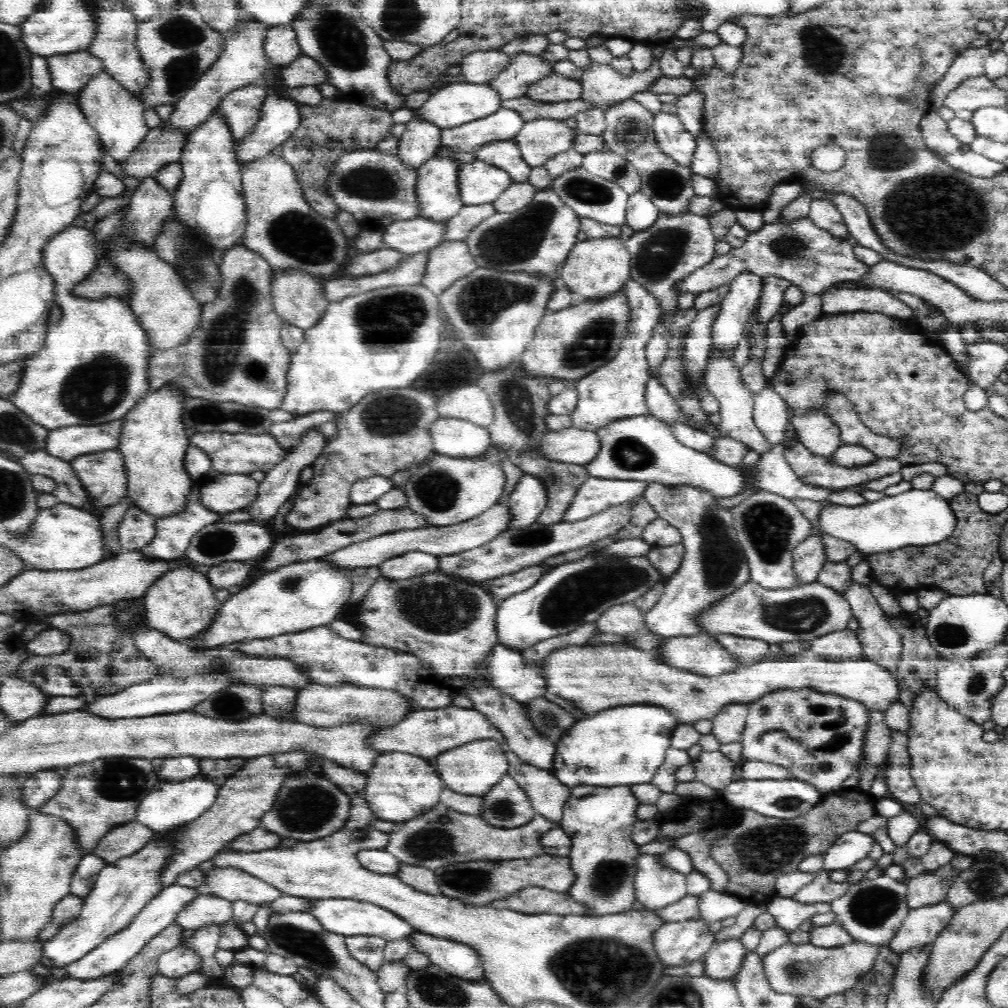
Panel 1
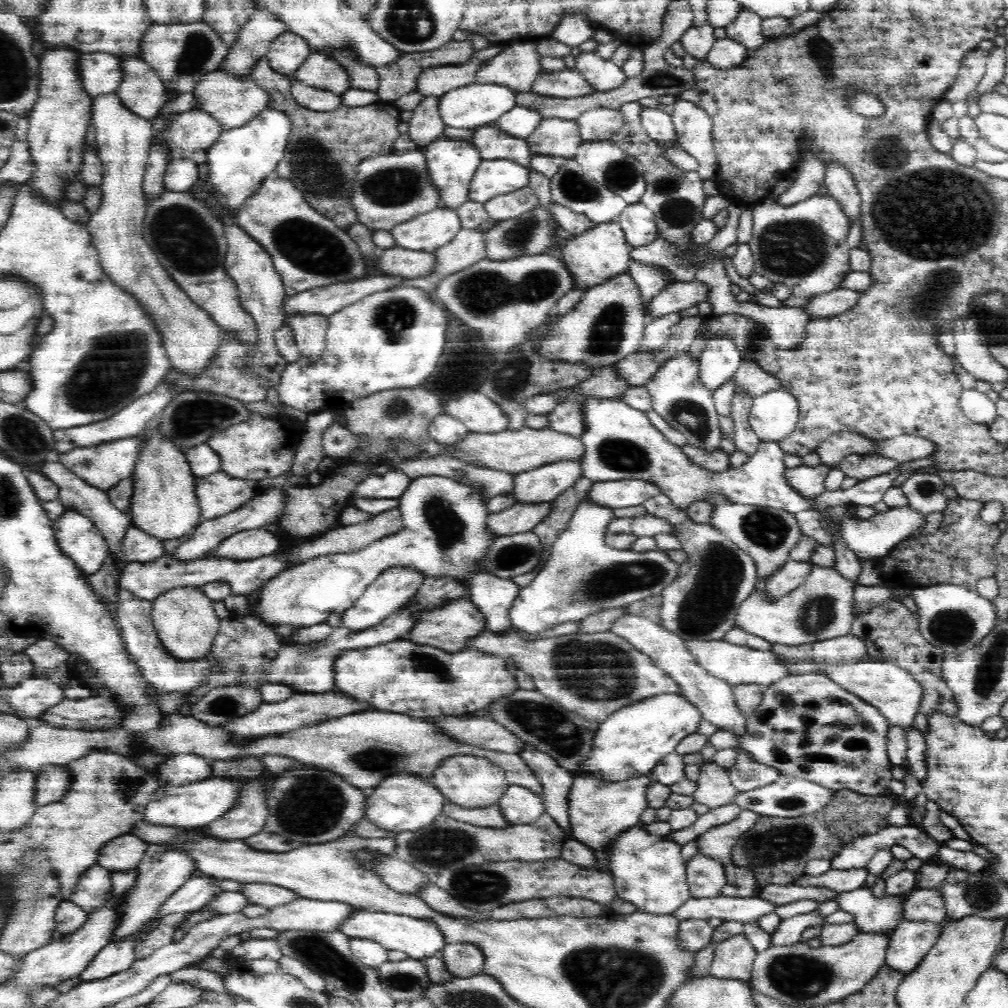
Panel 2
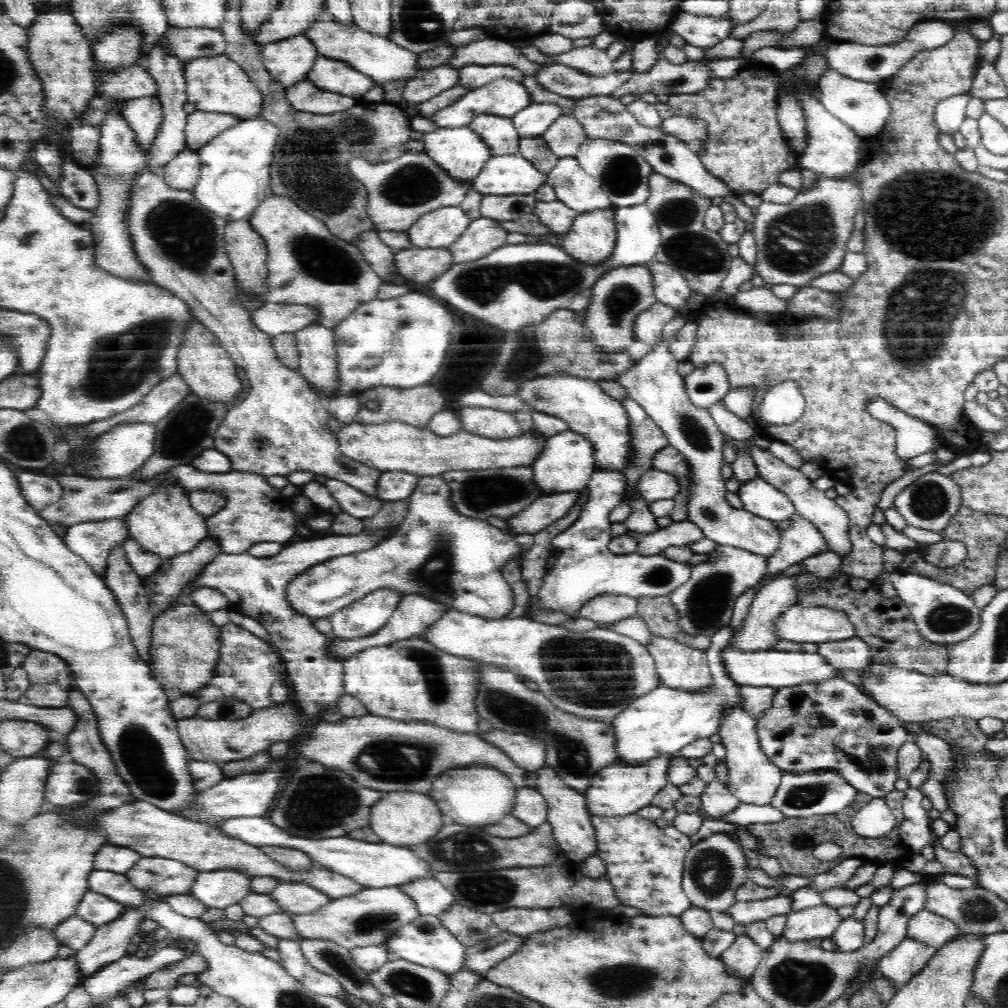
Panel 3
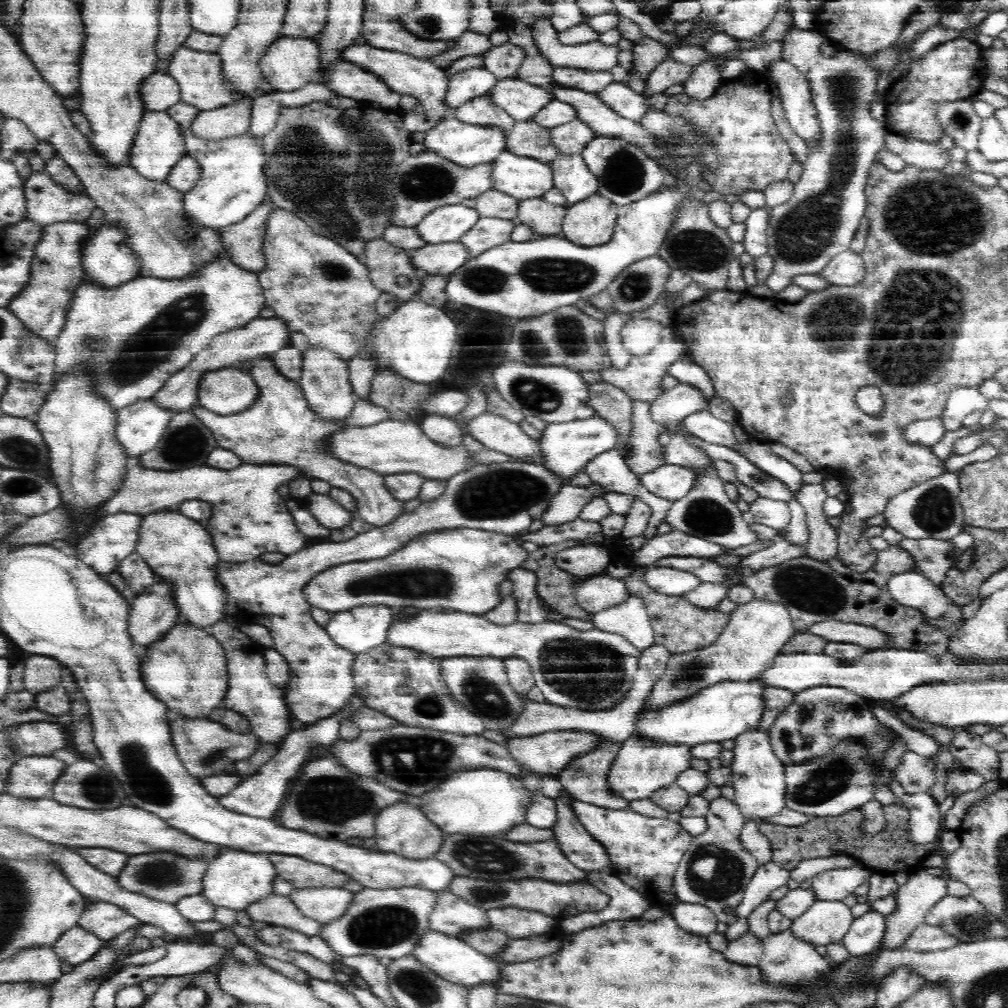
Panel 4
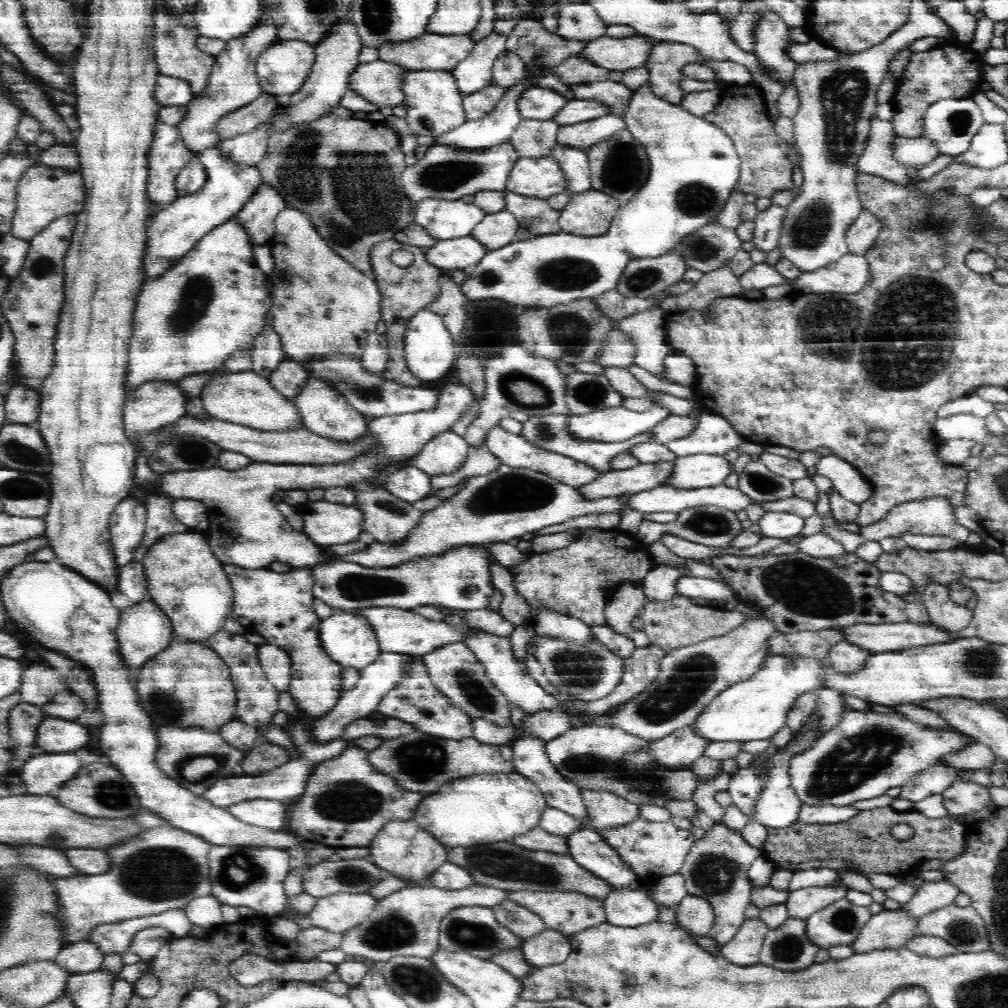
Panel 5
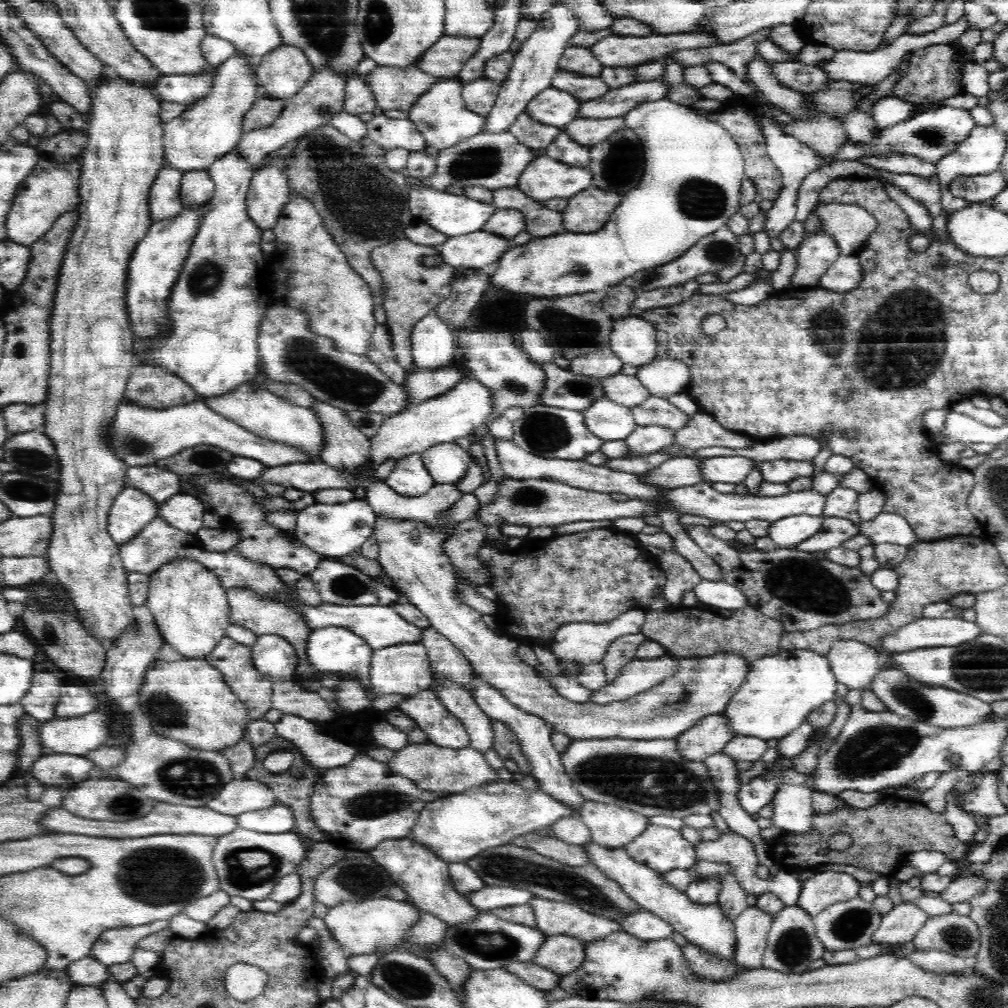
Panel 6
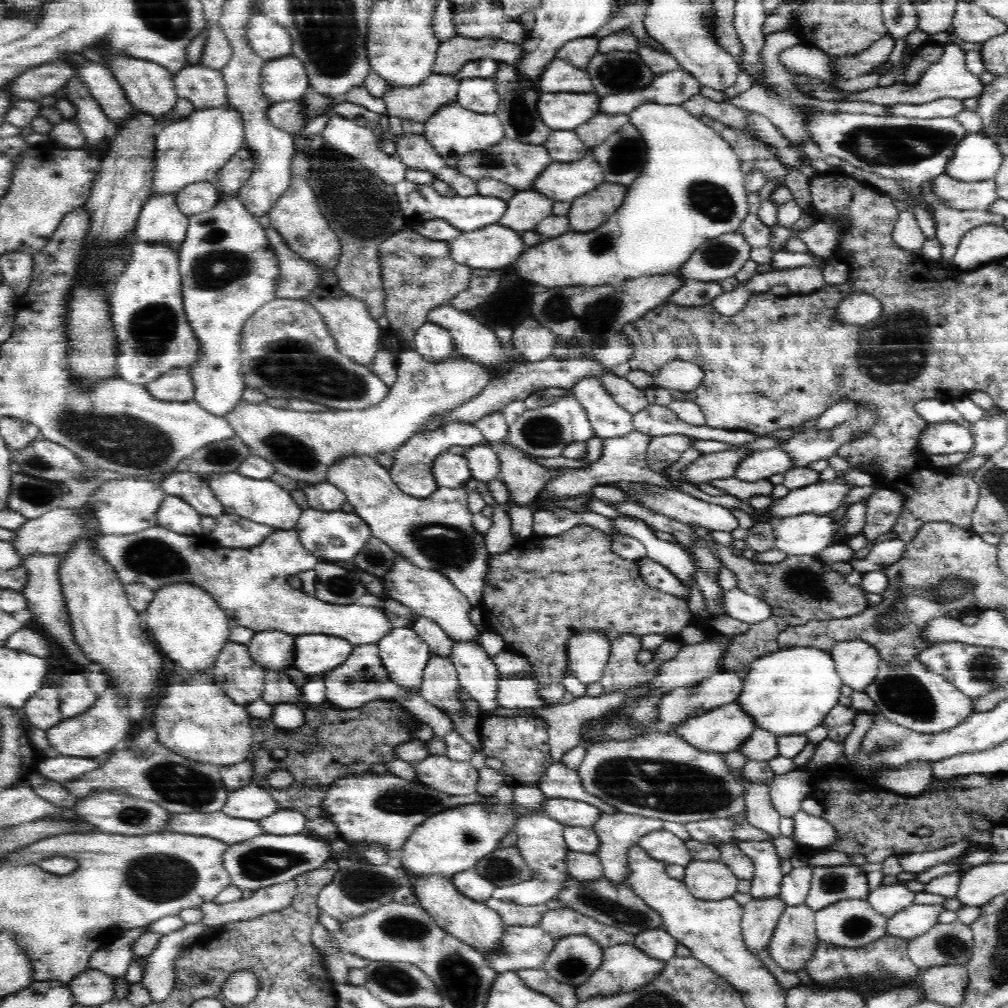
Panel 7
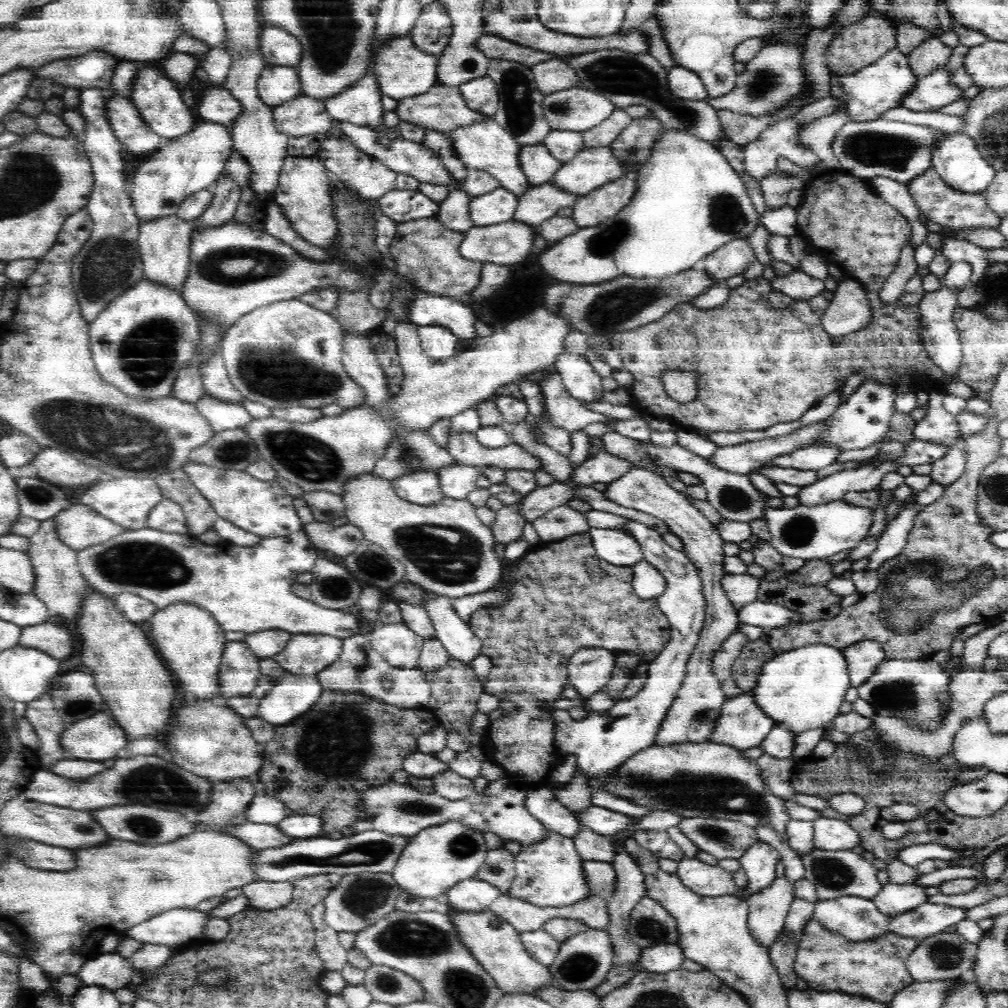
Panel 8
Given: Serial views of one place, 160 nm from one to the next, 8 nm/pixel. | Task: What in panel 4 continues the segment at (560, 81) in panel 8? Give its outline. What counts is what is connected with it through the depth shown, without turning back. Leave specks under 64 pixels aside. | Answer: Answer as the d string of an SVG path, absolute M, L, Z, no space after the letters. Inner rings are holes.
M614 81L595 95L616 114L633 121L647 116L648 101L644 94L632 90L626 82Z

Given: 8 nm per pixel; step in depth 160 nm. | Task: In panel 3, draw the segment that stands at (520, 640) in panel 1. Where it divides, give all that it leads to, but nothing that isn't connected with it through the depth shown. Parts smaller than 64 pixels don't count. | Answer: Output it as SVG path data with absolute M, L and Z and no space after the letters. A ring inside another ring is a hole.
M594 470L591 479L587 484L590 496L588 502L582 507L580 518L575 524L568 528L568 531L562 532L555 536L552 541L555 559L553 560L552 568L545 572L544 578L541 580L541 586L535 592L533 599L530 599L528 605L523 608L522 616L534 618L538 614L554 614L574 616L575 612L584 606L591 598L599 594L610 593L626 595L634 598L640 597L655 597L660 595L668 595L672 590L681 583L688 582L691 576L691 565L683 562L676 562L670 558L666 558L664 554L643 555L632 554L612 554L608 548L612 539L611 522L608 520L610 511L620 504L623 495L626 492L628 483L620 472L613 470Z

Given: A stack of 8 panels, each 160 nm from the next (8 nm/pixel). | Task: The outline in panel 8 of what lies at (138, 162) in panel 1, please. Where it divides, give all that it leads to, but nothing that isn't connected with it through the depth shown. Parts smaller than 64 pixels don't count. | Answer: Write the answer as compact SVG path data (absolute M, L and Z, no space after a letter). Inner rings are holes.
M304 94L274 107L273 119L276 128L289 137L322 134L322 132L331 134L336 130L334 119L325 109L325 101Z

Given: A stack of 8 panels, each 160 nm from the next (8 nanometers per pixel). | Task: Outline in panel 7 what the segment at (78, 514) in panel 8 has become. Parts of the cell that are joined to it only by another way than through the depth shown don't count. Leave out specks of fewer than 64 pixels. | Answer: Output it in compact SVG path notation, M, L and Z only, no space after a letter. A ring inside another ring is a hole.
M72 508L50 510L40 518L28 519L13 531L11 544L20 557L33 554L60 554L68 551L78 535L86 529Z

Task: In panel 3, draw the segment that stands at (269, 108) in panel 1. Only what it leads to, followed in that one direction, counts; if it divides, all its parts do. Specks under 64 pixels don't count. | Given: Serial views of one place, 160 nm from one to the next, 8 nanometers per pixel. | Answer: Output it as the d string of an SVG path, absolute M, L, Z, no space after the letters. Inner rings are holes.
M256 116L241 120L201 146L197 150L201 173L191 190L195 199L227 222L248 219L256 206L260 206L261 200L270 194L271 166L278 138L278 125Z

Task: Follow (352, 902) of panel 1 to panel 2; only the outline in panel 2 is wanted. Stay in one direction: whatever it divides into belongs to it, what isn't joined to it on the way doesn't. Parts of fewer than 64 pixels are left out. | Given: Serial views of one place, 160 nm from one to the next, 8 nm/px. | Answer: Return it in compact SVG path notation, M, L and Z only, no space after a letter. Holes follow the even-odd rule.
M366 909L352 910L351 913L337 926L340 932L351 938L366 938L380 943L388 950L400 950L413 959L432 958L441 956L441 948L448 942L441 936L436 924L429 920L409 917L403 914L370 911Z

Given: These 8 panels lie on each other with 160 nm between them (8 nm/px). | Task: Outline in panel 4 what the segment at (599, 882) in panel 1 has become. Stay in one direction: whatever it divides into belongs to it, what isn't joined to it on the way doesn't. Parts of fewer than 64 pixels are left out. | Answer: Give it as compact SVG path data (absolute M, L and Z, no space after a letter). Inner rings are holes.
M630 736L623 742L612 767L609 768L609 774L605 778L606 785L614 797L628 803L632 800L650 799L656 790L675 784L678 776L691 768L692 759L690 746L652 745L648 741Z

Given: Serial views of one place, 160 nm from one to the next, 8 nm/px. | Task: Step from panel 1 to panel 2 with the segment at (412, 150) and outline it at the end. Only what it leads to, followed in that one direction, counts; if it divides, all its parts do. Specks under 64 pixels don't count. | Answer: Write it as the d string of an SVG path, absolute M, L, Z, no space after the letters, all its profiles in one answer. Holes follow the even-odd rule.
M424 97L423 101L412 109L408 136L420 150L438 140L444 132L445 122L441 119L437 100L437 97Z

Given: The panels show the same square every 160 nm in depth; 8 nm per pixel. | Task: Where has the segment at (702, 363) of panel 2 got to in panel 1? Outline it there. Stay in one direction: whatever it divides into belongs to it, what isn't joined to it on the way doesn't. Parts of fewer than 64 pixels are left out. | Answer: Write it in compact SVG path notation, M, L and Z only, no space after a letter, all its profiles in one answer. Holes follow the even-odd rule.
M742 272L728 286L729 294L722 298L720 313L712 326L711 350L715 352L734 352L740 344L750 314L760 304L764 278Z

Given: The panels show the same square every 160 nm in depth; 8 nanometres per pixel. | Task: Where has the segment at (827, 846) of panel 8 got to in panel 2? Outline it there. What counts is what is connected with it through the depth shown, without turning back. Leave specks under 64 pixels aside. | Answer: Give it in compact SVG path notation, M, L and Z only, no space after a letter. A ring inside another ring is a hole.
M630 612L614 619L609 632L625 638L634 648L648 655L670 678L674 678L682 687L682 696L686 696L688 701L700 710L704 719L718 729L732 731L738 740L745 734L747 718L736 707L733 685L721 678L713 677L706 669L700 668L700 665L692 660L692 656L689 656L688 649L685 648L686 641L683 638L666 630L662 624L658 625L643 615ZM740 747L735 749L738 753L736 764L728 769L728 775L738 792L752 791L754 788L777 782L781 775L778 770L764 766L760 762L754 762Z

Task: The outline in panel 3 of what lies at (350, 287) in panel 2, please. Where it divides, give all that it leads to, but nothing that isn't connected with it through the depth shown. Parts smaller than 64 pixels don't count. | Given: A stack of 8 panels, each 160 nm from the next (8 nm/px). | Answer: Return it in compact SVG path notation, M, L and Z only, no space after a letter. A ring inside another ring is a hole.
M266 303L252 313L256 326L268 336L296 332L318 320L318 311L308 305Z

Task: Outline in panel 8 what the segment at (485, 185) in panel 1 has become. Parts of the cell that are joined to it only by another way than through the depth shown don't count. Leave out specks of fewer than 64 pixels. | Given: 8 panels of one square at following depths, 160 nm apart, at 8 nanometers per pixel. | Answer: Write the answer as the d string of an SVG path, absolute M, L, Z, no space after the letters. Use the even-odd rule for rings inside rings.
M609 147L585 148L563 164L549 182L556 188L562 188L561 192L574 192L573 196L588 194L625 176L625 170L621 168L620 161L612 156Z

